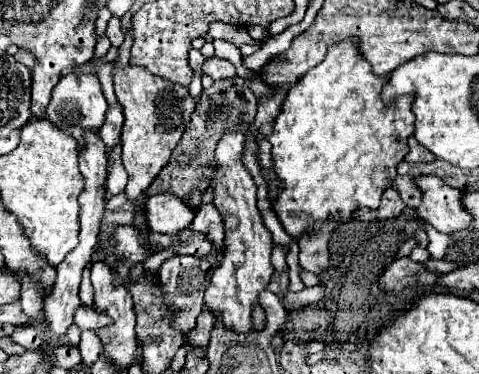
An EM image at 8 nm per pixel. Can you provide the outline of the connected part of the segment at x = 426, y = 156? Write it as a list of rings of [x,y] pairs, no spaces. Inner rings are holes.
[[[414,136],[408,138],[408,146],[410,146],[410,152],[404,158],[406,162],[432,162],[432,160],[436,160],[436,156],[432,156],[432,152],[428,152],[424,146],[420,146]]]

